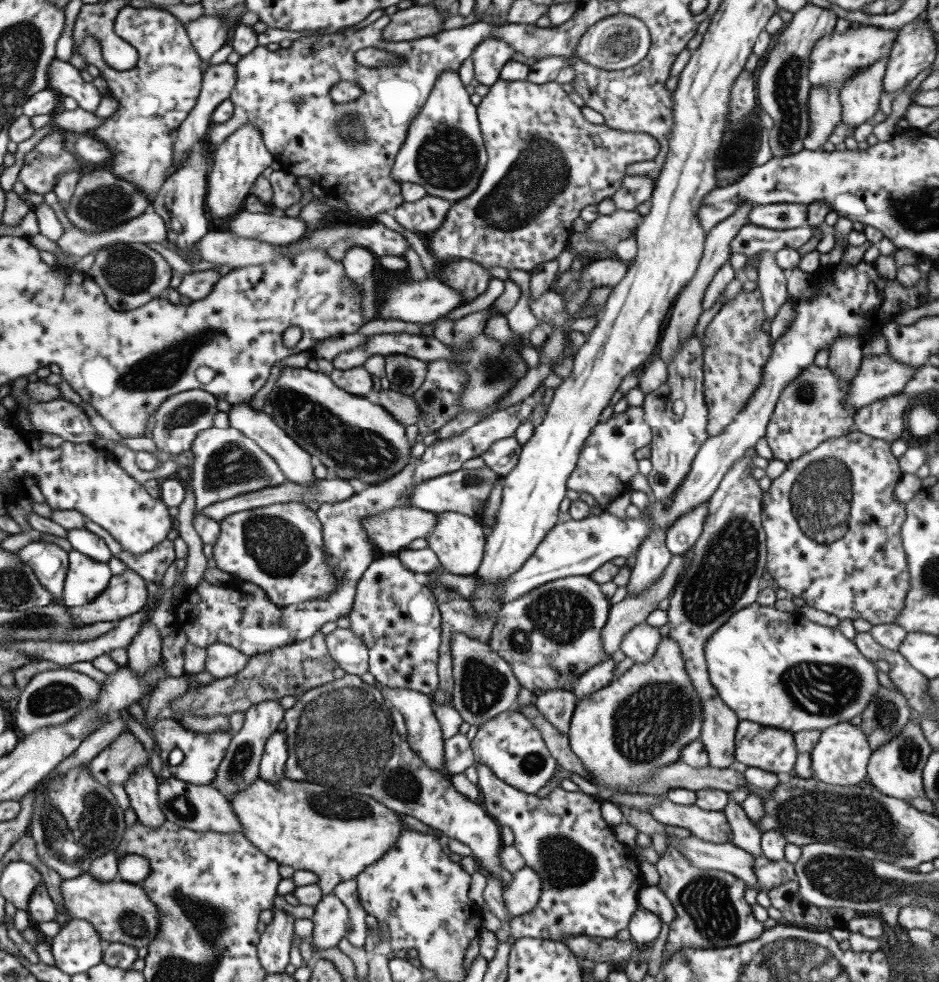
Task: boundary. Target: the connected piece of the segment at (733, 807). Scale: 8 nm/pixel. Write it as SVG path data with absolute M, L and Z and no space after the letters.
M729 796L725 812L733 835L731 842L744 849L755 858L763 855L761 849L761 830L748 818L741 804Z

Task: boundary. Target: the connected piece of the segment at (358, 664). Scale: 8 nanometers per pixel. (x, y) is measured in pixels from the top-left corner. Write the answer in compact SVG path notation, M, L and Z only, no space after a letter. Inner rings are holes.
M337 628L331 634L324 635L324 640L328 654L344 672L358 676L368 672L368 648L352 630Z

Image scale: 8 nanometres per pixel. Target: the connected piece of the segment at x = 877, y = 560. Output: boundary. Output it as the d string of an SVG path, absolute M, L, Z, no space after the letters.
M855 429L844 436L827 438L814 450L803 454L796 460L787 462L785 471L776 479L771 480L770 488L764 492L763 509L761 510L762 526L767 540L767 568L779 588L787 590L789 596L803 598L808 606L824 610L838 617L839 620L854 621L863 618L873 626L894 623L904 608L910 586L908 561L901 537L901 526L907 515L906 504L898 502L895 497L895 488L902 474L899 458L891 453L891 443L862 434Z

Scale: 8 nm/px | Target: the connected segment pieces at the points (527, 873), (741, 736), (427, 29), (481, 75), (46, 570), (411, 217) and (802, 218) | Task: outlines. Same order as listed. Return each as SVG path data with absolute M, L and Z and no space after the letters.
M524 867L513 873L509 886L504 887L502 898L508 908L510 924L515 916L524 915L534 909L539 902L542 890L540 875L530 867Z
M740 720L736 729L734 748L735 759L747 767L755 767L765 772L776 773L787 777L794 770L797 762L797 751L793 733L778 727L764 726L757 722Z
M433 2L428 5L415 5L398 9L390 16L390 22L382 29L381 39L386 42L409 41L415 38L432 36L442 31L442 22L455 12L455 7L440 15Z
M486 39L472 51L475 78L480 84L492 86L500 76L500 71L514 54L515 50L505 40Z
M32 541L20 548L17 555L30 565L42 586L53 594L54 603L63 604L69 552L52 542Z
M427 195L417 202L400 204L391 215L404 229L426 236L442 227L451 206L444 198Z
M794 203L754 205L748 221L752 225L772 230L791 229L807 226L809 206Z

